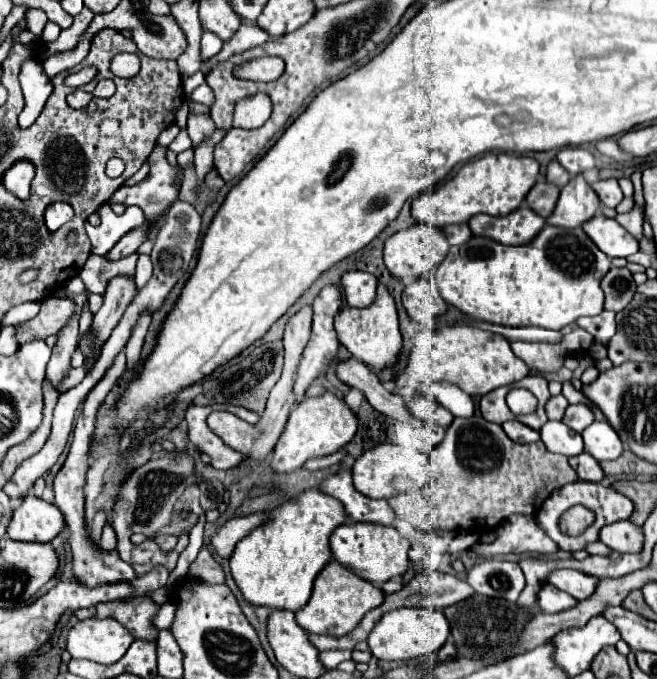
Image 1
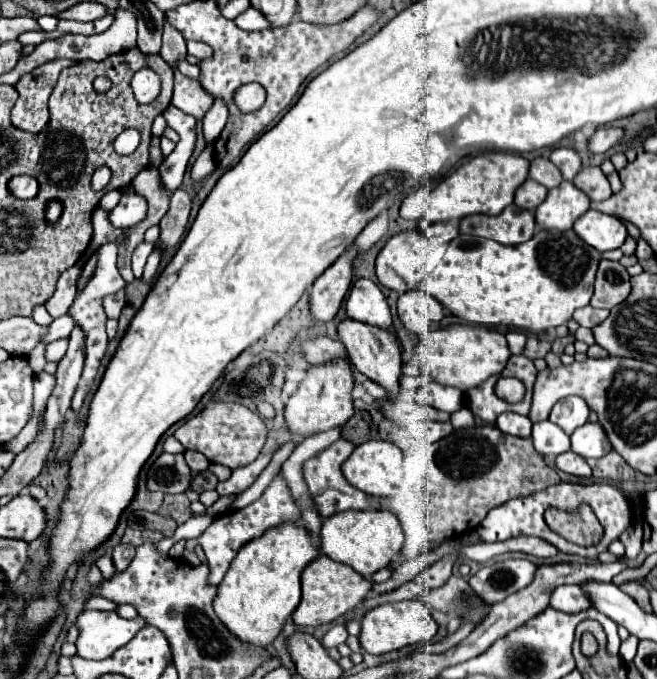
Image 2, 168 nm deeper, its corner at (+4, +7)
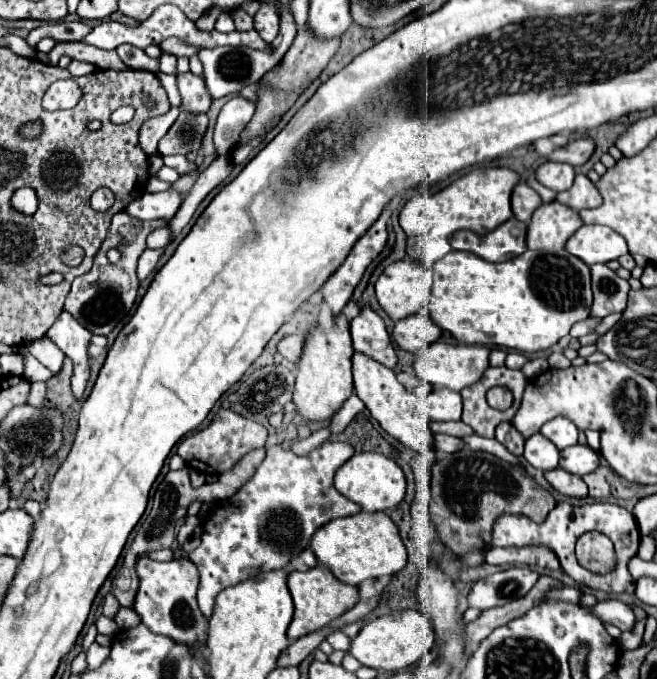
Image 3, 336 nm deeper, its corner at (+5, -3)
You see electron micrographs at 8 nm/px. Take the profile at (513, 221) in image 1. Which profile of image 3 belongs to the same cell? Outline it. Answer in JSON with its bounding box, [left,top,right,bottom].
[450,219,526,261]

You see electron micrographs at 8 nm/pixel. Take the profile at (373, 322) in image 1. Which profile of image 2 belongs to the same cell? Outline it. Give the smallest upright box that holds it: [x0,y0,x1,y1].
[339,319,401,401]

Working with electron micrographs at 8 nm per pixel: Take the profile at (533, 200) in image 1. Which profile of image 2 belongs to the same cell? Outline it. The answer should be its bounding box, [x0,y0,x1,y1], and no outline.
[515,179,547,211]

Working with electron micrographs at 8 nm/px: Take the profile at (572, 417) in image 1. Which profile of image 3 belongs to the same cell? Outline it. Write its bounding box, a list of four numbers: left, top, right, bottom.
[540,415,578,449]

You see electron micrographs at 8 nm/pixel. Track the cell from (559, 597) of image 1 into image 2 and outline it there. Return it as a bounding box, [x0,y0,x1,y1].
[551,585,593,613]

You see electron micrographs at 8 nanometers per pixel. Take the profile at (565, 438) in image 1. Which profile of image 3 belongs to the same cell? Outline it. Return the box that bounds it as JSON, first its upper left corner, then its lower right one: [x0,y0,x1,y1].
[524,433,560,471]

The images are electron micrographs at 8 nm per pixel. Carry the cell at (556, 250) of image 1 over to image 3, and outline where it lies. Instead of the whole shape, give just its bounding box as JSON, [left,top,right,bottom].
[428,249,590,353]

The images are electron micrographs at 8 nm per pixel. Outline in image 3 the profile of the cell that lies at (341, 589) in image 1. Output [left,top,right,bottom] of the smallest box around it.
[288,565,358,639]

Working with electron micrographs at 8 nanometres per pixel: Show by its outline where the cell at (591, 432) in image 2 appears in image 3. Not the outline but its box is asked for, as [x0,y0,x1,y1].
[560,443,600,477]

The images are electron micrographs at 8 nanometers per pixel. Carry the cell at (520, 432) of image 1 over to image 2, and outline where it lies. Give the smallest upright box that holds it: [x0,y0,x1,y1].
[497,413,531,437]

